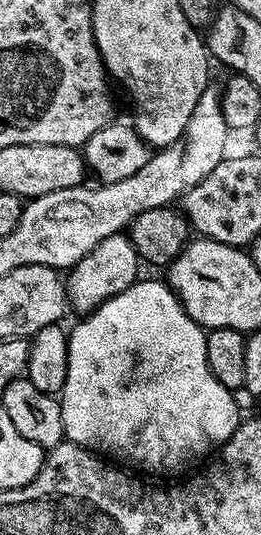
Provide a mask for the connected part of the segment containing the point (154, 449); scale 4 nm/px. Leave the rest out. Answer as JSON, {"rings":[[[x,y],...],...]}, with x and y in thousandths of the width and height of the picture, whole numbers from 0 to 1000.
{"rings":[[[529,521],[510,535],[475,540],[433,555],[414,555],[375,578],[356,579],[261,624],[264,677],[257,679],[253,716],[238,723],[226,748],[234,753],[234,774],[241,776],[241,798],[249,800],[249,822],[280,824],[310,832],[345,847],[383,850],[402,858],[429,858],[448,865],[475,865],[483,871],[513,869],[544,886],[605,884],[617,892],[663,892],[705,877],[736,879],[751,862],[782,864],[801,845],[843,841],[866,824],[923,793],[927,774],[908,774],[908,750],[897,729],[854,723],[824,701],[808,701],[808,686],[793,679],[793,641],[785,639],[789,617],[751,607],[716,589],[716,581],[693,570],[693,561],[663,550],[659,540],[628,523],[552,525]]]}

